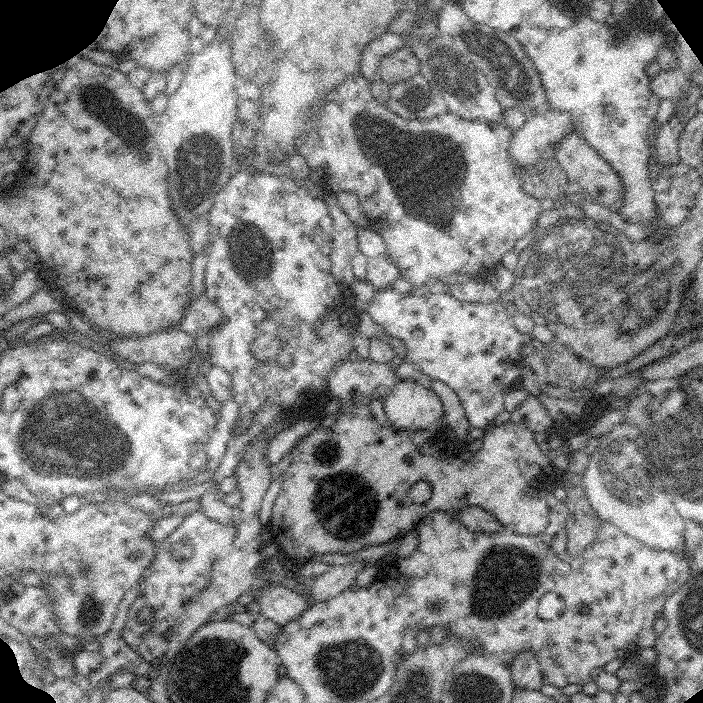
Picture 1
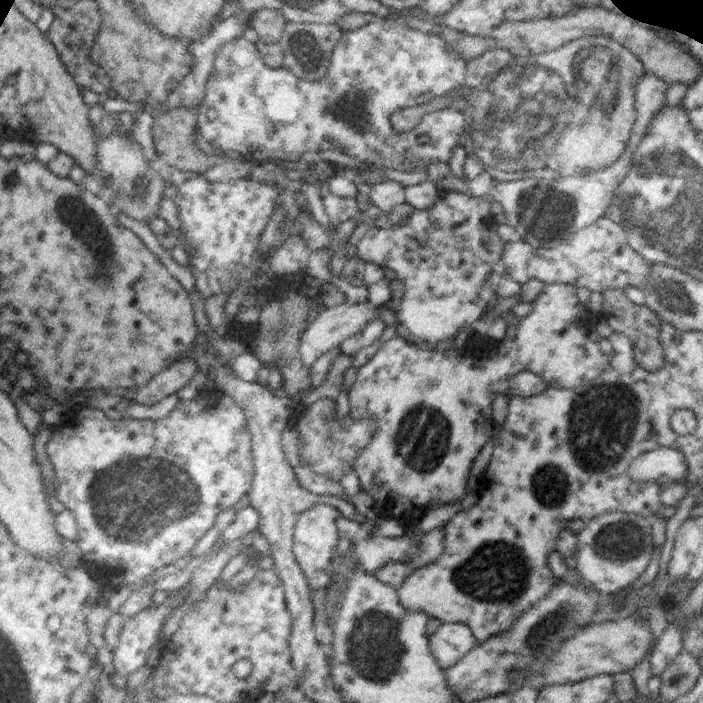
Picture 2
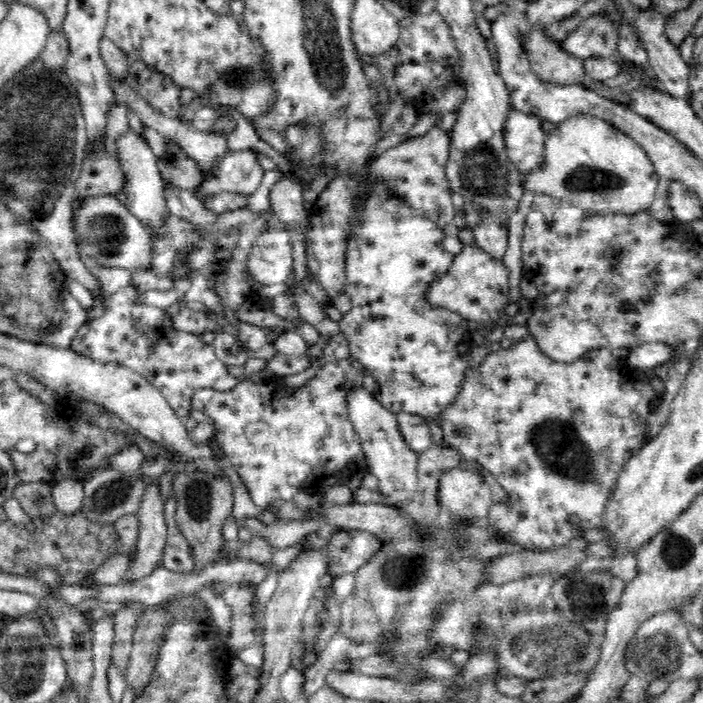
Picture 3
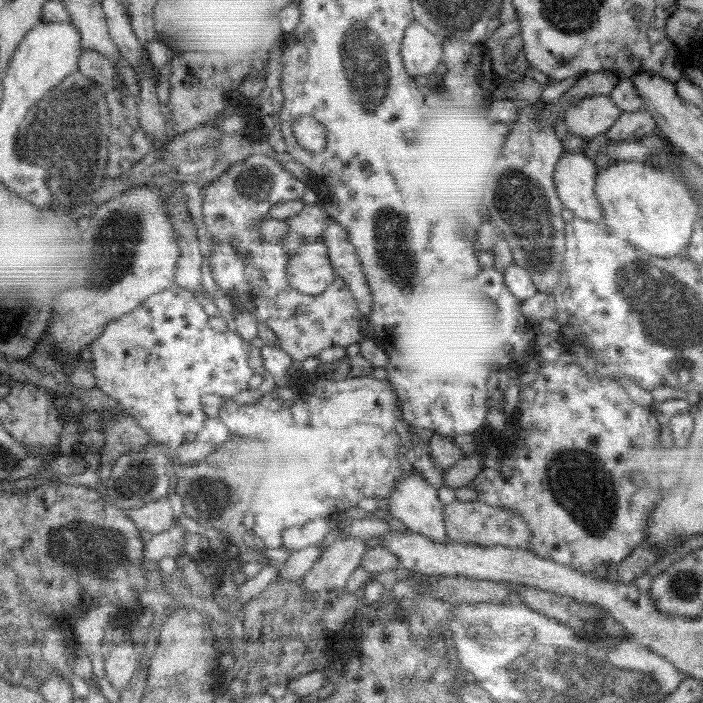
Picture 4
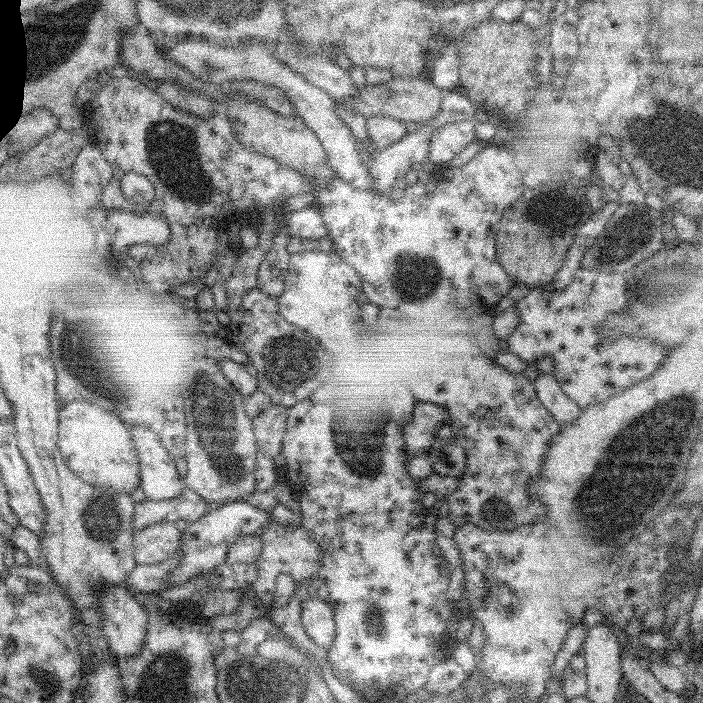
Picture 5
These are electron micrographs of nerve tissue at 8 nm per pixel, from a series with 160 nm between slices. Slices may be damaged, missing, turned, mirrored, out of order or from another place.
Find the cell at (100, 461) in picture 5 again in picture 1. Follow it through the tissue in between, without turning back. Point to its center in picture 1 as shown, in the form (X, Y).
(217, 683)

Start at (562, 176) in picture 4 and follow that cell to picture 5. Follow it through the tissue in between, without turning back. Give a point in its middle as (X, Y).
(159, 480)

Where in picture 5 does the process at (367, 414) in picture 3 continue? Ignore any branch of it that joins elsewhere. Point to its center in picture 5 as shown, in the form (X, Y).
(216, 65)

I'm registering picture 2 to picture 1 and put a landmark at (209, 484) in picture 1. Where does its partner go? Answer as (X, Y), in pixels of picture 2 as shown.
(288, 477)

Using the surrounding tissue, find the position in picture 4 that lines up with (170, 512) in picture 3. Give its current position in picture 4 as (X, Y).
(183, 519)

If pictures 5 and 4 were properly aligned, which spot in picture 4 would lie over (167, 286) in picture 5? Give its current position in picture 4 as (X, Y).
(597, 381)

